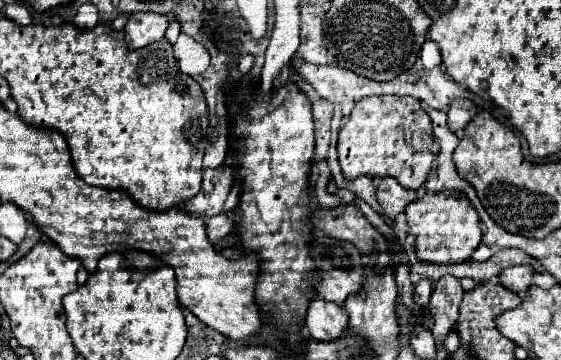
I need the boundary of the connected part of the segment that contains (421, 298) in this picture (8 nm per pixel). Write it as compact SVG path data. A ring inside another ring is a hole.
M421 278L419 282L415 282L413 300L415 300L419 306L427 306L429 296L431 296L431 280L429 280L429 278Z

